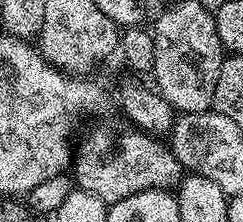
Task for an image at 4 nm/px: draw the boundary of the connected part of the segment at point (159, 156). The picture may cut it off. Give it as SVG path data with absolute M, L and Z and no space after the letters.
M98 126L79 146L76 146L76 153L72 158L72 170L74 166L72 178L77 189L87 190L107 204L113 204L141 190L170 190L179 185L184 174L184 167L178 163L178 158L169 145L165 141L159 140L155 135L147 134L143 130L129 129L113 130L110 126Z

